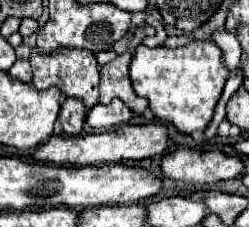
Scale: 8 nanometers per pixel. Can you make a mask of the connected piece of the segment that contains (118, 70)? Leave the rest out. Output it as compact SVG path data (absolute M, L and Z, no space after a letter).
M125 51L117 55L111 63L101 67L101 99L99 103L111 103L111 99L119 97L135 115L141 115L147 109L147 101L139 97L129 79L129 63L131 53Z

